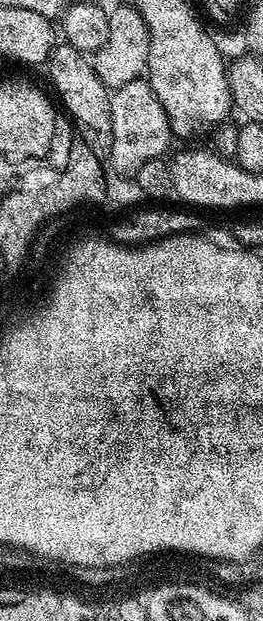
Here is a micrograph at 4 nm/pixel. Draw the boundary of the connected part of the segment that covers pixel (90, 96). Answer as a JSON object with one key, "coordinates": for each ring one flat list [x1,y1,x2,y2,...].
{"coordinates":[[59,45,51,53,50,67,51,83,64,109,68,111,64,112,69,116,78,138,83,139,99,159,106,160,113,145,113,117,110,113,112,92,95,72,94,62,73,46]]}

